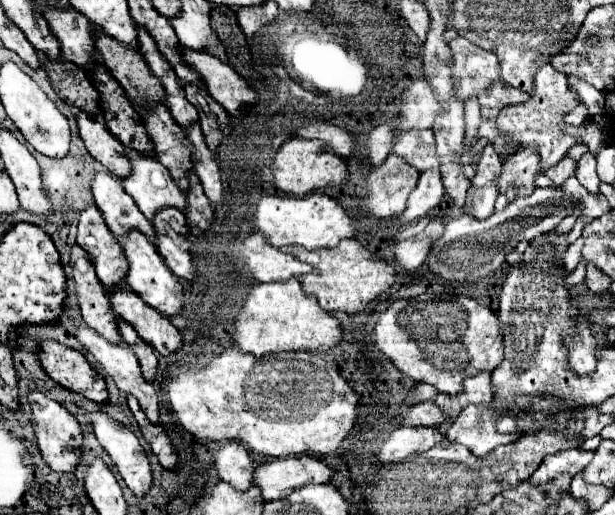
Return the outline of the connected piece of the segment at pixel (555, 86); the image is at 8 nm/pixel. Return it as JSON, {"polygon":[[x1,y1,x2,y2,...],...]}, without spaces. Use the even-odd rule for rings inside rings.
{"polygon":[[550,64,542,66,536,74,536,88,526,104,518,104,512,108,504,108,498,116,498,128,502,134,514,134,514,140,520,140,520,148,536,148,540,154,540,170,548,170,550,166,558,164,568,148,576,144,576,140,562,132,564,116,572,112,580,104,578,94,570,88,568,76,554,70]]}

